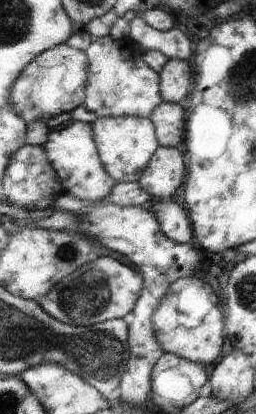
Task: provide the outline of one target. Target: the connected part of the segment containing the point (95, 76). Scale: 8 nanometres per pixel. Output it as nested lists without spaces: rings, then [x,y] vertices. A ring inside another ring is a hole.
[[[102,37],[94,39],[88,47],[90,59],[90,79],[86,85],[86,103],[84,107],[98,115],[98,119],[116,119],[116,117],[150,117],[162,103],[162,75],[146,63],[142,49],[130,37]]]

